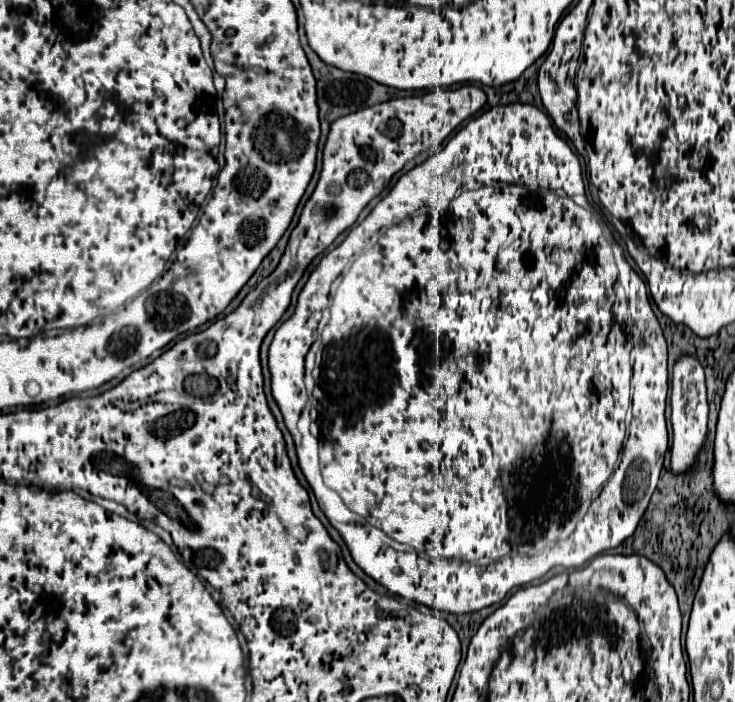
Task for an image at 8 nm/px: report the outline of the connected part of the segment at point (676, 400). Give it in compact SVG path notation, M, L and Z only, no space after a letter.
M683 356L673 366L673 388L671 388L671 424L673 424L671 468L673 472L685 472L695 462L707 434L707 414L709 414L709 404L705 396L703 368L695 358Z

